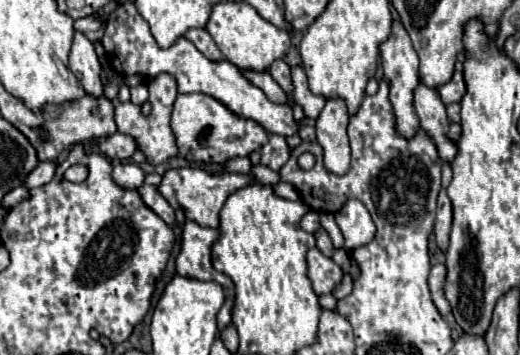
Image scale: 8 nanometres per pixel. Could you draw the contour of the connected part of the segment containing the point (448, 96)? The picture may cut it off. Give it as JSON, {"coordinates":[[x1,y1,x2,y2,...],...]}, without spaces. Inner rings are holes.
{"coordinates":[[456,71,446,85,438,87,438,93,442,93,442,103,444,103,444,105,448,105,448,103,458,103,458,101,464,97,464,93,466,93,462,73]]}

